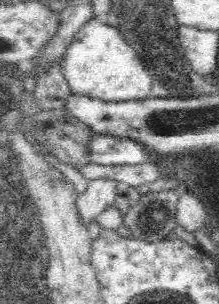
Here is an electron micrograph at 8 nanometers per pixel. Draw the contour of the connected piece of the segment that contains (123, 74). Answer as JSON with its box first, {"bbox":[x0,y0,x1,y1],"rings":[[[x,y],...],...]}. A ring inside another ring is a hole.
{"bbox":[61,19,153,103],"rings":[[[102,19],[89,20],[76,33],[65,54],[61,71],[70,92],[81,96],[106,100],[108,103],[145,100],[151,96],[153,79],[141,54],[137,54],[120,33]]]}

